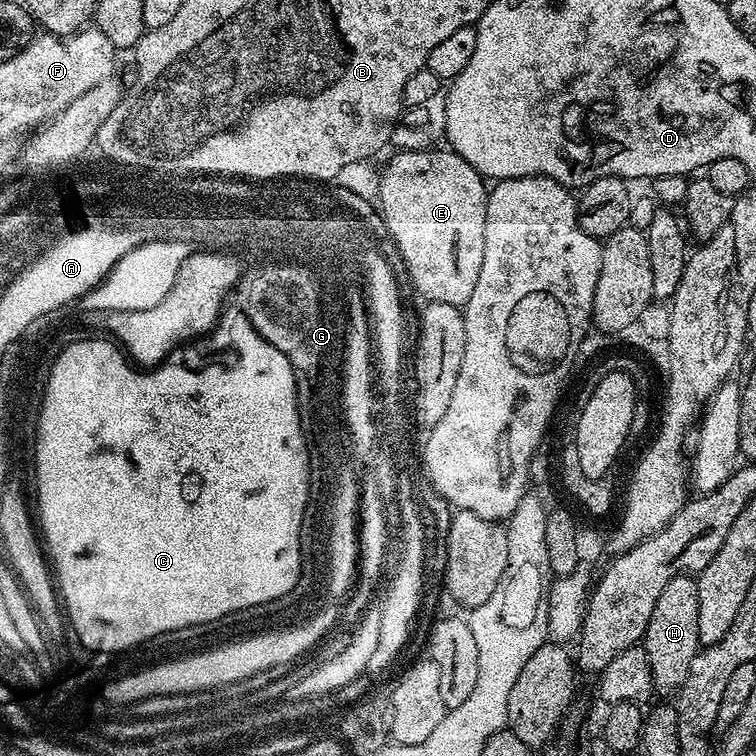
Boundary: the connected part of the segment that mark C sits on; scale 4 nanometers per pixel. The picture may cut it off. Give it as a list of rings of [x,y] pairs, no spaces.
[[[247,334],[247,335],[245,335],[245,336],[244,336],[244,337],[243,337],[243,338],[241,338],[241,340],[240,340],[240,341],[239,341],[239,342],[238,342],[238,348],[237,348],[237,350],[236,350],[236,359],[235,359],[235,360],[233,360],[233,361],[231,361],[231,363],[229,363],[229,364],[228,364],[228,365],[227,365],[227,366],[225,366],[225,365],[224,365],[224,364],[223,364],[223,363],[221,363],[221,364],[219,364],[219,365],[218,365],[218,366],[217,366],[217,368],[212,368],[212,369],[211,369],[211,370],[203,370],[203,372],[200,372],[200,373],[177,373],[177,372],[176,372],[176,371],[175,371],[175,370],[173,370],[173,369],[172,369],[172,368],[169,368],[169,367],[166,367],[166,369],[164,369],[164,370],[163,370],[163,371],[160,371],[160,377],[158,377],[158,378],[140,378],[140,377],[139,377],[139,376],[138,376],[138,375],[135,375],[135,374],[134,374],[134,370],[133,370],[133,369],[131,369],[131,368],[130,368],[130,366],[126,366],[126,362],[125,362],[125,361],[124,361],[124,358],[123,358],[123,357],[122,357],[122,356],[121,356],[121,355],[119,355],[119,354],[114,354],[114,353],[113,353],[113,352],[112,352],[112,345],[111,345],[111,346],[110,346],[110,347],[108,347],[108,348],[78,348],[78,350],[76,350],[76,354],[68,354],[68,356],[64,356],[64,358],[66,358],[66,360],[62,360],[62,362],[60,362],[60,364],[58,364],[58,365],[56,365],[56,368],[55,368],[55,371],[54,371],[54,373],[51,373],[51,374],[50,374],[50,387],[48,387],[48,404],[44,404],[44,412],[43,412],[43,414],[42,414],[42,418],[41,418],[41,419],[40,419],[40,504],[41,504],[41,505],[42,505],[42,526],[43,526],[43,527],[44,527],[44,529],[45,529],[45,530],[46,530],[46,531],[48,531],[48,540],[49,540],[49,541],[50,541],[50,546],[49,546],[49,547],[48,547],[48,549],[47,549],[47,550],[46,550],[46,552],[48,552],[48,553],[50,553],[50,554],[55,554],[55,556],[56,556],[56,563],[55,563],[55,564],[54,564],[54,566],[56,566],[56,567],[57,567],[57,574],[58,574],[58,578],[59,578],[59,579],[60,579],[60,580],[64,580],[64,594],[63,594],[63,597],[65,597],[65,598],[66,598],[66,602],[67,602],[67,604],[68,604],[68,608],[72,608],[72,621],[74,621],[74,626],[75,626],[75,628],[80,628],[80,636],[84,636],[84,640],[88,640],[88,644],[96,644],[96,648],[120,648],[120,644],[132,644],[132,640],[140,640],[140,636],[142,636],[142,637],[143,637],[143,636],[152,636],[152,632],[160,632],[160,628],[176,628],[176,624],[188,624],[188,620],[208,620],[208,616],[220,616],[220,612],[229,612],[229,610],[231,610],[231,608],[240,608],[240,604],[256,604],[256,600],[268,600],[268,596],[280,596],[280,592],[284,592],[284,588],[288,588],[288,584],[292,584],[292,580],[296,580],[296,568],[297,568],[297,567],[298,567],[298,565],[299,565],[299,564],[300,564],[300,535],[301,535],[301,534],[302,534],[302,526],[301,526],[301,524],[300,524],[300,508],[306,508],[306,505],[304,505],[304,464],[305,464],[305,463],[306,463],[306,462],[305,462],[305,460],[304,460],[304,448],[303,448],[303,445],[300,445],[300,444],[299,444],[299,431],[298,431],[298,429],[297,429],[297,427],[296,427],[296,420],[295,420],[295,418],[296,418],[296,415],[297,415],[297,412],[295,412],[295,408],[292,408],[292,387],[291,387],[291,375],[290,375],[290,374],[288,374],[288,373],[287,373],[287,365],[286,365],[286,364],[285,364],[285,363],[284,363],[284,362],[283,362],[283,361],[282,361],[282,360],[281,360],[281,359],[278,359],[278,358],[277,358],[277,355],[276,355],[276,354],[275,354],[275,353],[274,353],[274,352],[272,352],[272,348],[270,348],[270,347],[269,347],[269,346],[268,346],[268,344],[263,344],[263,343],[262,343],[262,342],[261,342],[261,340],[260,340],[260,339],[258,339],[258,338],[257,338],[257,337],[256,337],[256,336],[255,336],[255,335],[254,335],[254,334]]]

